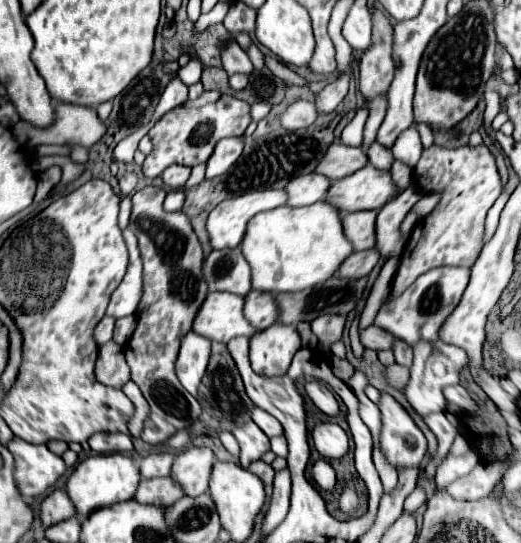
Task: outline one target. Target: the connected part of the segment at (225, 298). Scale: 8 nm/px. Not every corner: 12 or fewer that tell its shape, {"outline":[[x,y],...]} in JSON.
{"outline":[[211,292],[195,332],[227,344],[257,328],[243,314],[245,300]]}

